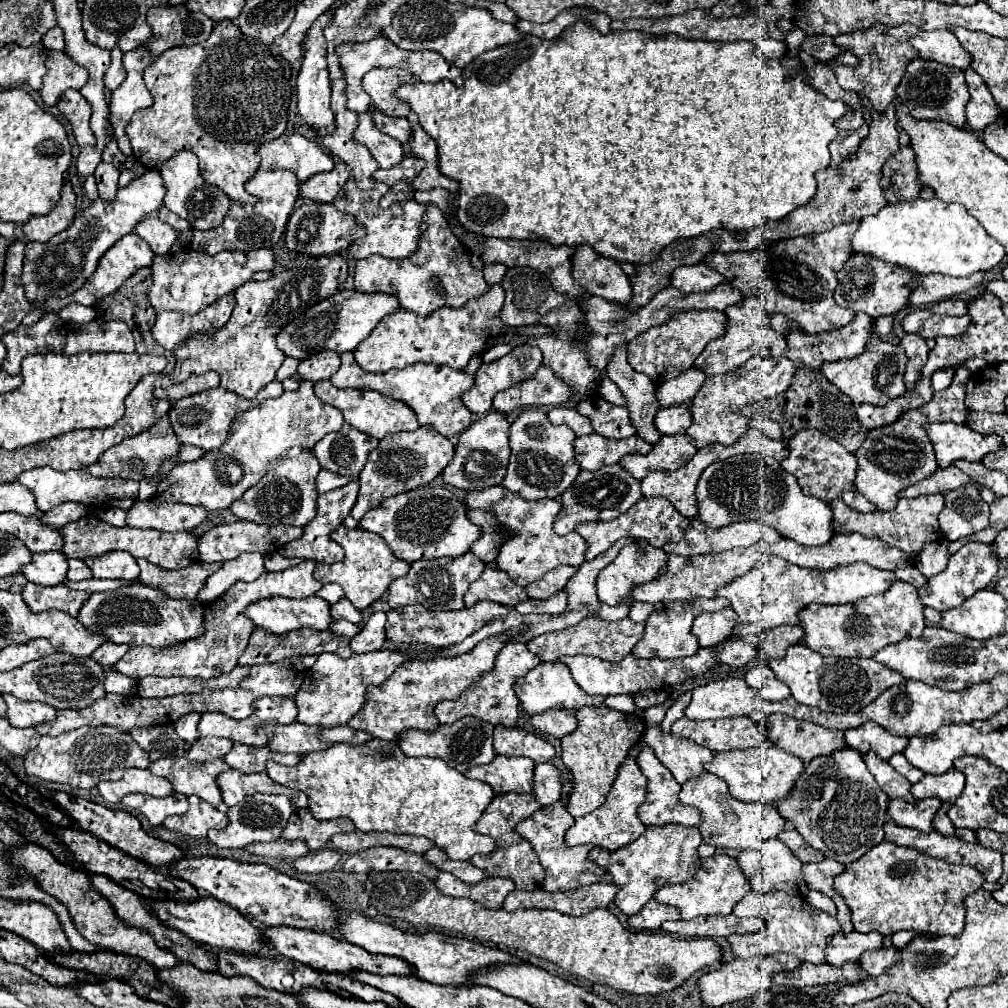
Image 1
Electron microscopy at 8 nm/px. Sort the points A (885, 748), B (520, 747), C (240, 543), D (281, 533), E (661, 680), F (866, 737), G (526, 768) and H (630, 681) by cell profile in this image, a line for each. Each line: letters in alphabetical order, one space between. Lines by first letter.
A F
B
C D
E H
G

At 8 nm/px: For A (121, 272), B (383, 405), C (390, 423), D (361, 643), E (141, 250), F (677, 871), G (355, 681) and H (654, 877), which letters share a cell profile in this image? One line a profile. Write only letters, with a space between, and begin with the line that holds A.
A E
B C
D
F H
G

